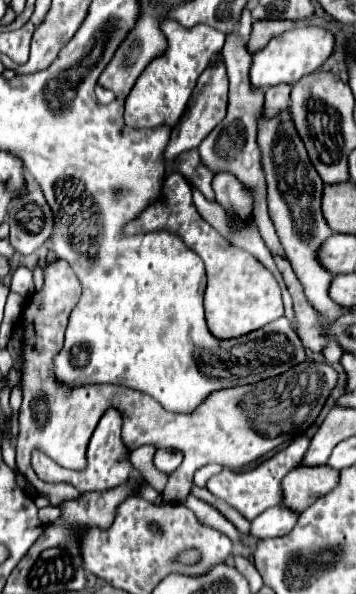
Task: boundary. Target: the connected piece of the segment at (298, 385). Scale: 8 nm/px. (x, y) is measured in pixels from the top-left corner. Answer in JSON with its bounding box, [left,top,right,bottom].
[16,258,338,506]

